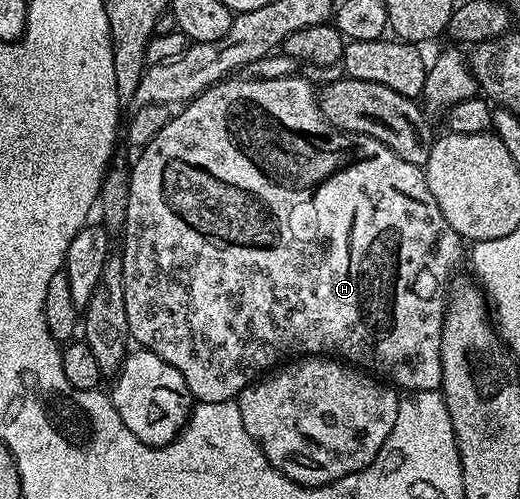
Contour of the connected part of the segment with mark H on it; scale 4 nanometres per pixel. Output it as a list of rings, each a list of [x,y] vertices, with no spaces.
[[[232,76],[222,82],[202,90],[196,98],[191,99],[182,107],[179,115],[171,116],[160,131],[156,132],[153,139],[138,151],[139,159],[135,162],[135,167],[131,166],[128,180],[128,208],[125,212],[124,230],[121,235],[123,242],[123,252],[121,259],[124,270],[124,290],[125,290],[125,316],[129,320],[129,332],[142,349],[153,352],[165,360],[165,364],[173,364],[181,376],[185,376],[188,386],[193,388],[193,398],[196,403],[200,402],[229,402],[238,399],[239,393],[246,386],[250,386],[260,376],[266,375],[272,368],[278,367],[284,360],[292,356],[334,356],[339,360],[346,360],[350,365],[358,366],[380,379],[386,380],[392,387],[403,392],[414,392],[417,390],[439,390],[443,385],[443,365],[441,364],[441,340],[443,336],[443,321],[449,301],[449,287],[452,285],[451,273],[455,270],[455,265],[465,258],[465,242],[460,238],[458,232],[445,220],[437,201],[433,198],[426,183],[424,167],[409,164],[409,160],[401,160],[397,152],[393,152],[381,140],[373,140],[369,136],[360,134],[347,134],[343,130],[338,130],[323,117],[319,107],[319,94],[303,76],[294,76],[283,79],[261,79],[250,78],[248,76]]]

